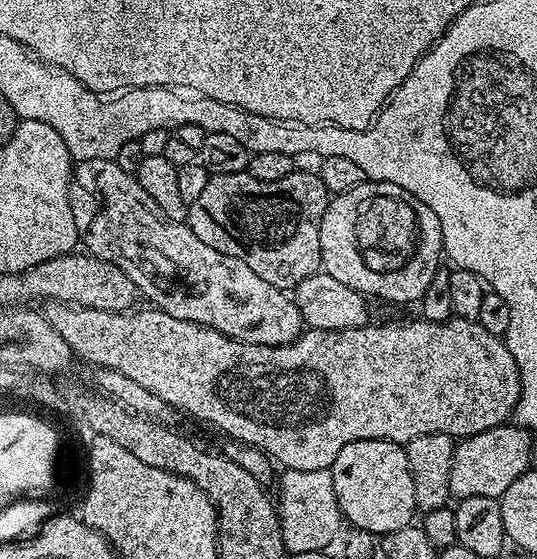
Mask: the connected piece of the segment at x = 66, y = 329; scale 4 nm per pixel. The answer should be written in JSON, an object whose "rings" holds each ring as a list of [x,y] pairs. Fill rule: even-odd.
{"rings":[[[56,298],[46,299],[42,303],[41,313],[57,332],[61,332],[61,340],[69,344],[72,355],[83,362],[92,362],[92,367],[116,369],[124,376],[129,376],[134,383],[159,396],[165,404],[176,412],[188,414],[199,422],[208,422],[216,426],[228,439],[253,446],[266,455],[273,463],[280,462],[283,470],[301,470],[315,472],[330,470],[333,460],[341,453],[345,444],[353,444],[353,440],[385,440],[406,444],[416,440],[419,436],[429,436],[431,433],[448,434],[454,440],[462,440],[473,436],[477,432],[485,432],[489,428],[504,425],[514,415],[515,406],[521,396],[521,376],[517,364],[513,360],[513,352],[509,352],[506,341],[500,335],[481,328],[481,324],[473,318],[452,316],[448,322],[391,322],[388,326],[374,326],[368,324],[358,326],[352,330],[312,330],[304,329],[299,337],[284,346],[270,346],[269,344],[245,344],[241,340],[233,340],[221,332],[208,326],[193,324],[189,320],[177,320],[177,316],[169,316],[163,310],[146,308],[147,310],[132,309],[130,312],[105,312],[88,306],[75,306],[71,302],[62,302]]]}

